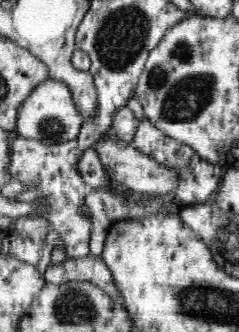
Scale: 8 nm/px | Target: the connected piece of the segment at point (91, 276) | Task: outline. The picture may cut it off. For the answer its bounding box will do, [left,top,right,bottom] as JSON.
[43,254,125,308]

